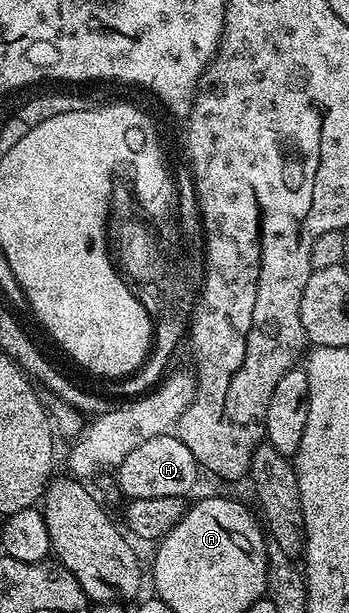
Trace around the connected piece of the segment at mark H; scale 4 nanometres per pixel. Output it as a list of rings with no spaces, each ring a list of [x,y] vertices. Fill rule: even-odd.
[[[162,433],[156,439],[140,443],[136,451],[128,451],[124,463],[120,463],[116,470],[118,485],[126,499],[186,497],[193,491],[198,473],[200,474],[200,466],[192,451],[188,451],[181,439],[170,433]]]

